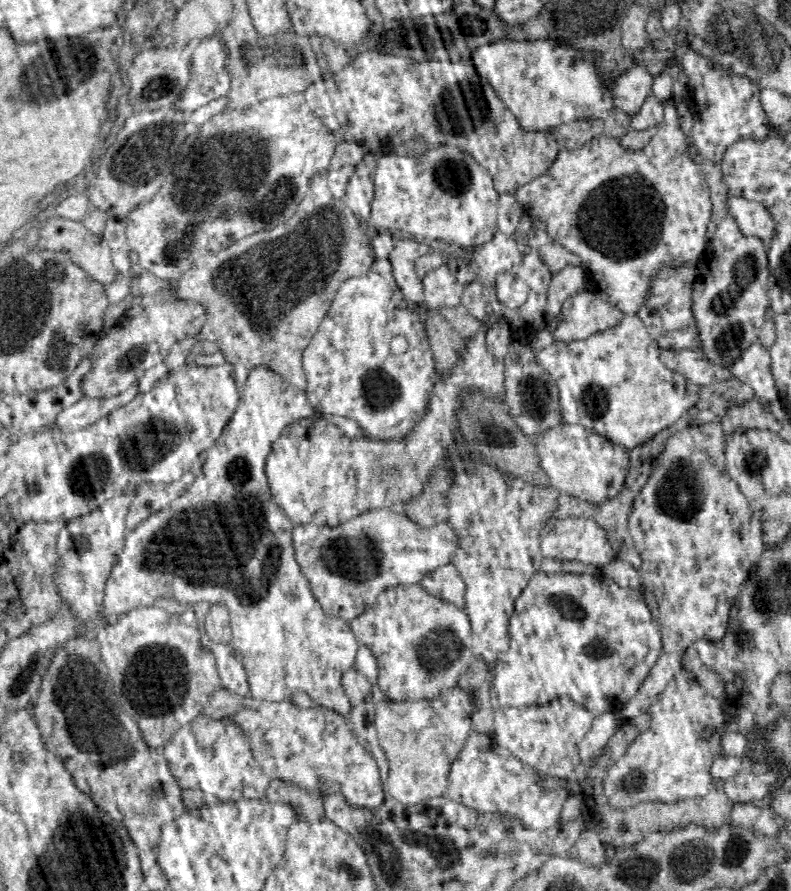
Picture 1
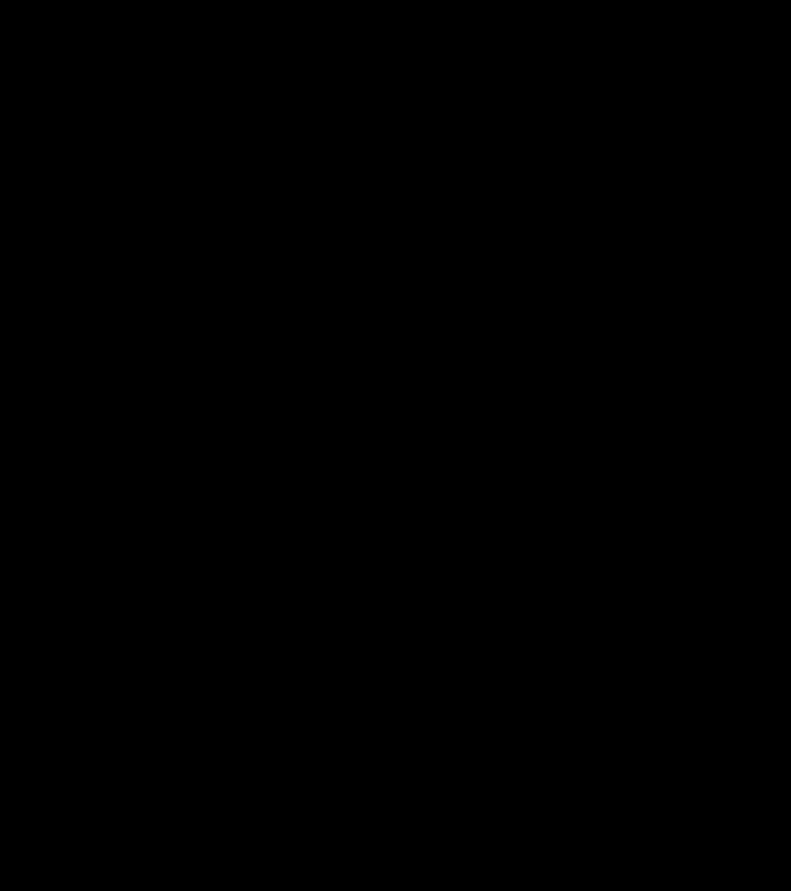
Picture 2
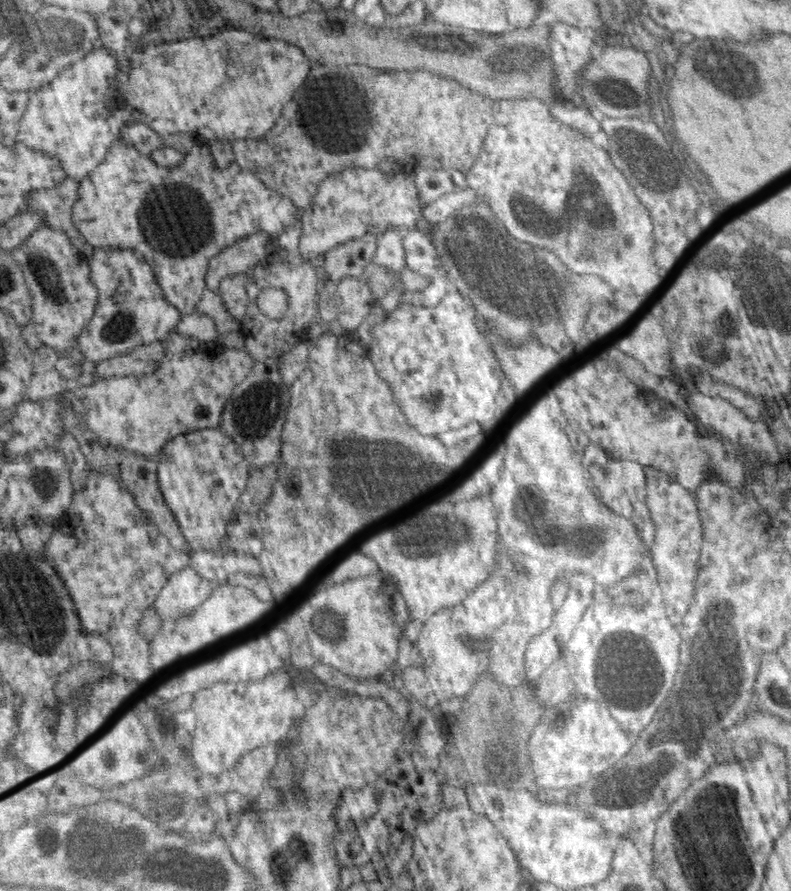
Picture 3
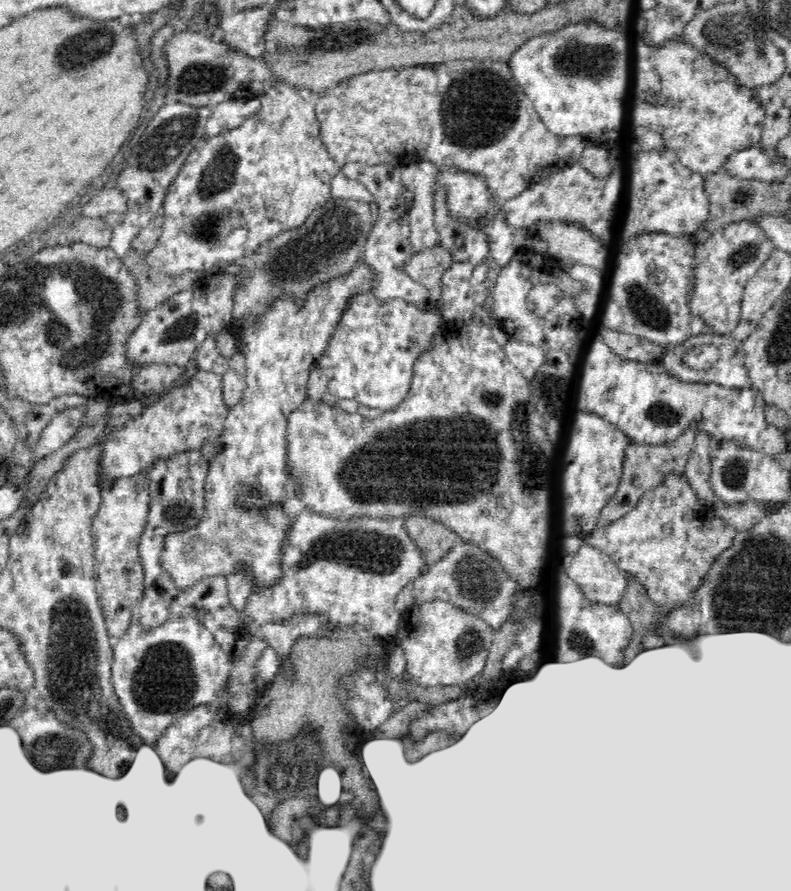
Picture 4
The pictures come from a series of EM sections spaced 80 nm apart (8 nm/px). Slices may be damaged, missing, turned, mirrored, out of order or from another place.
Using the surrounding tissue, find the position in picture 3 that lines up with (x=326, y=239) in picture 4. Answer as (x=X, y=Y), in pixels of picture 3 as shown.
(x=486, y=253)

